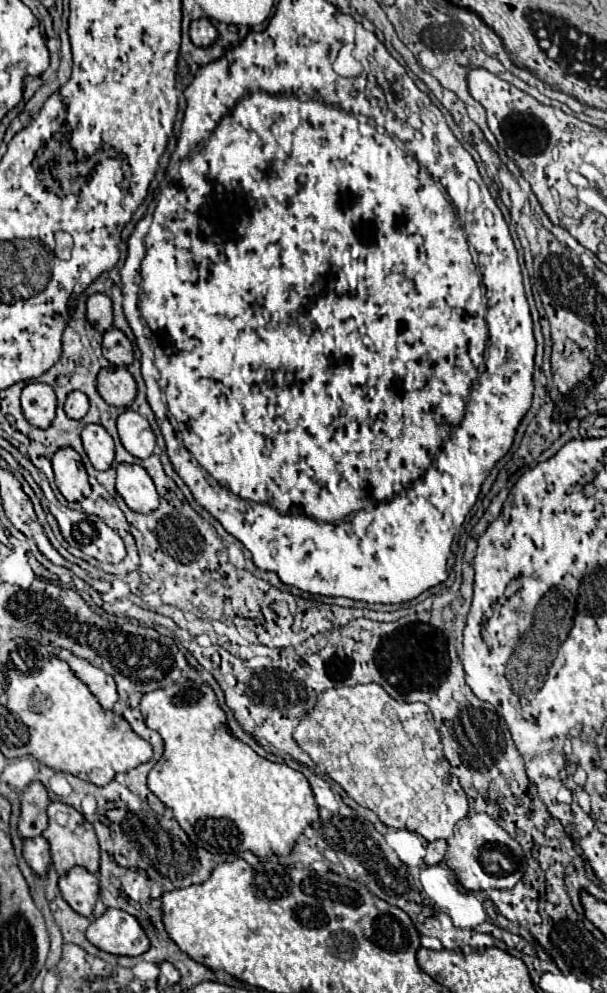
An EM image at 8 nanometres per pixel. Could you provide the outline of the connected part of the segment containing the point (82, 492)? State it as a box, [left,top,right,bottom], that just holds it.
[53,447,91,501]

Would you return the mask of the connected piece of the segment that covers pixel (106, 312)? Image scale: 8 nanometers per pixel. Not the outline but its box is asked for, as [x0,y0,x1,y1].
[87,293,113,333]

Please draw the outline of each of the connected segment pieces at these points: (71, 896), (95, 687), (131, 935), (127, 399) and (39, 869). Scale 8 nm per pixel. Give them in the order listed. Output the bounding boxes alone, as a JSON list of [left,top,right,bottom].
[[59,867,99,917],[55,649,119,709],[87,909,151,957],[97,367,137,409],[23,837,51,877]]

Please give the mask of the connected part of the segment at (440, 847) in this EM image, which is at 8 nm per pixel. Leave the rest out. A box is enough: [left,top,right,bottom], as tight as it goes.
[425,839,447,865]

